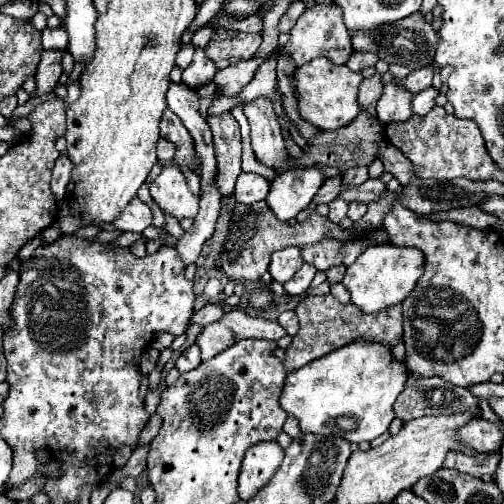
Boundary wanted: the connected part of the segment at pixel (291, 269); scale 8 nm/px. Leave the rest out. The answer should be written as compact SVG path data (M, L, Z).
M285 248L271 256L269 274L273 276L275 282L285 284L289 278L293 278L293 274L301 268L301 264L303 264L303 258L299 248Z

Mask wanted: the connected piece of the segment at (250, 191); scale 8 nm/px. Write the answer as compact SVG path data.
M241 172L235 184L235 200L241 204L253 204L257 200L265 200L269 192L269 182L259 174Z

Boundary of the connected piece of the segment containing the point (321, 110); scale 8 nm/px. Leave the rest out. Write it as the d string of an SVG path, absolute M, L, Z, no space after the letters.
M315 58L299 66L293 74L297 110L303 120L309 120L321 130L335 130L349 124L361 110L357 104L357 88L363 80L361 74L351 72L347 66L335 66L329 58Z

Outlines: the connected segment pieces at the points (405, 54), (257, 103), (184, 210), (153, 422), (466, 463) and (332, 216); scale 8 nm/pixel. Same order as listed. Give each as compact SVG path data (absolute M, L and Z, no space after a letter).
M417 12L399 22L385 24L371 32L355 32L351 36L351 40L353 40L353 48L359 52L375 52L387 64L401 64L401 66L407 66L409 70L417 70L417 68L429 66L433 62L433 56L437 50L437 40L441 40L441 36L439 36L439 30L435 30L425 20L425 16Z
M267 96L245 102L243 112L251 126L251 146L259 162L275 168L277 172L285 170L287 150L281 136L281 126L273 110L273 100Z
M163 166L161 174L151 182L151 196L161 210L175 218L195 218L199 210L199 198L187 188L187 180L179 166Z
M153 414L151 418L149 418L149 422L147 422L147 426L141 430L141 434L139 434L139 442L137 442L137 446L147 446L151 440L153 440L153 436L159 432L159 428L161 428L161 418L157 416L157 414Z
M449 452L449 456L445 456L445 464L443 468L455 468L459 472L471 474L475 478L481 478L483 474L491 474L497 472L497 464L499 464L499 454L480 453L477 456L465 456L463 452Z
M335 198L333 202L329 202L329 220L333 220L335 224L341 222L347 216L347 202L341 198Z

